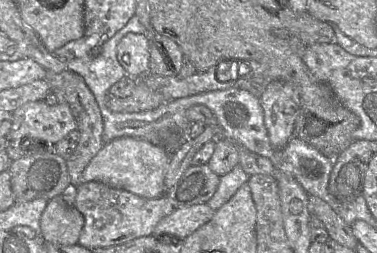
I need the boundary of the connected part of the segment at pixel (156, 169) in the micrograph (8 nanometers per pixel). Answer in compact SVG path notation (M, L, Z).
M121 137L103 144L82 175L82 183L101 182L147 199L166 194L164 177L170 162L170 152L164 147L134 137Z

